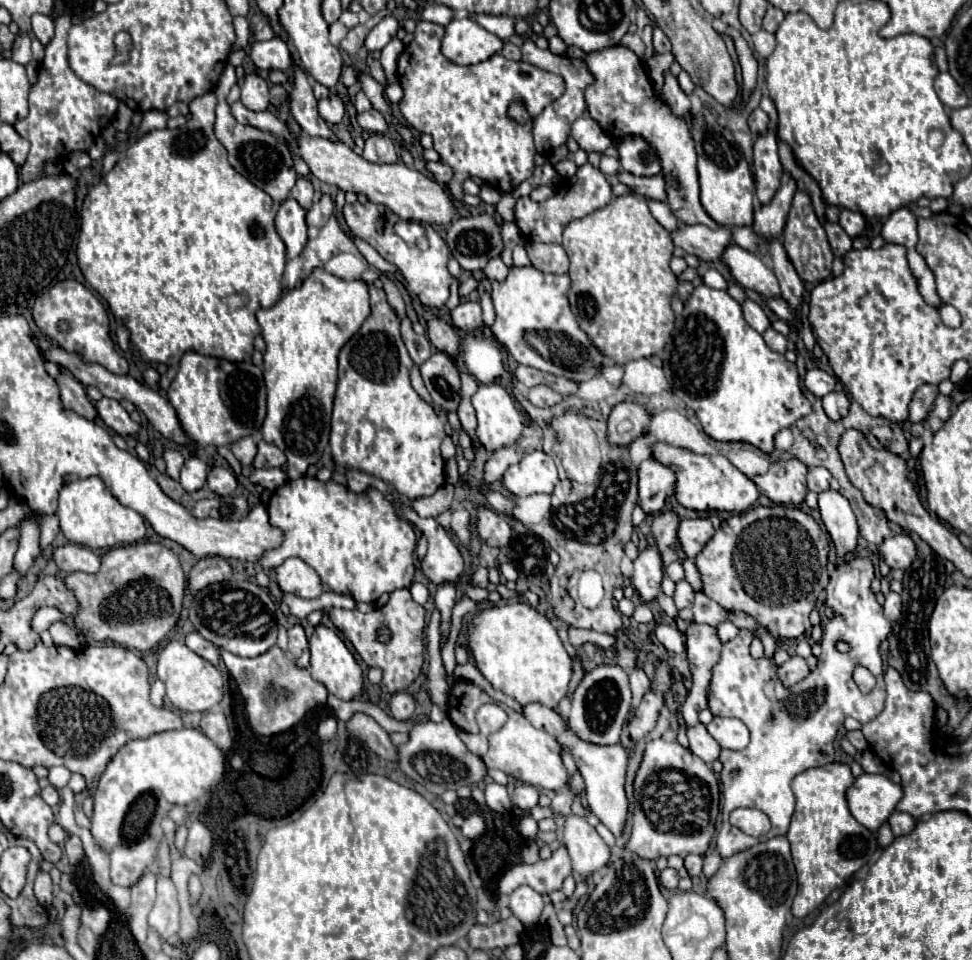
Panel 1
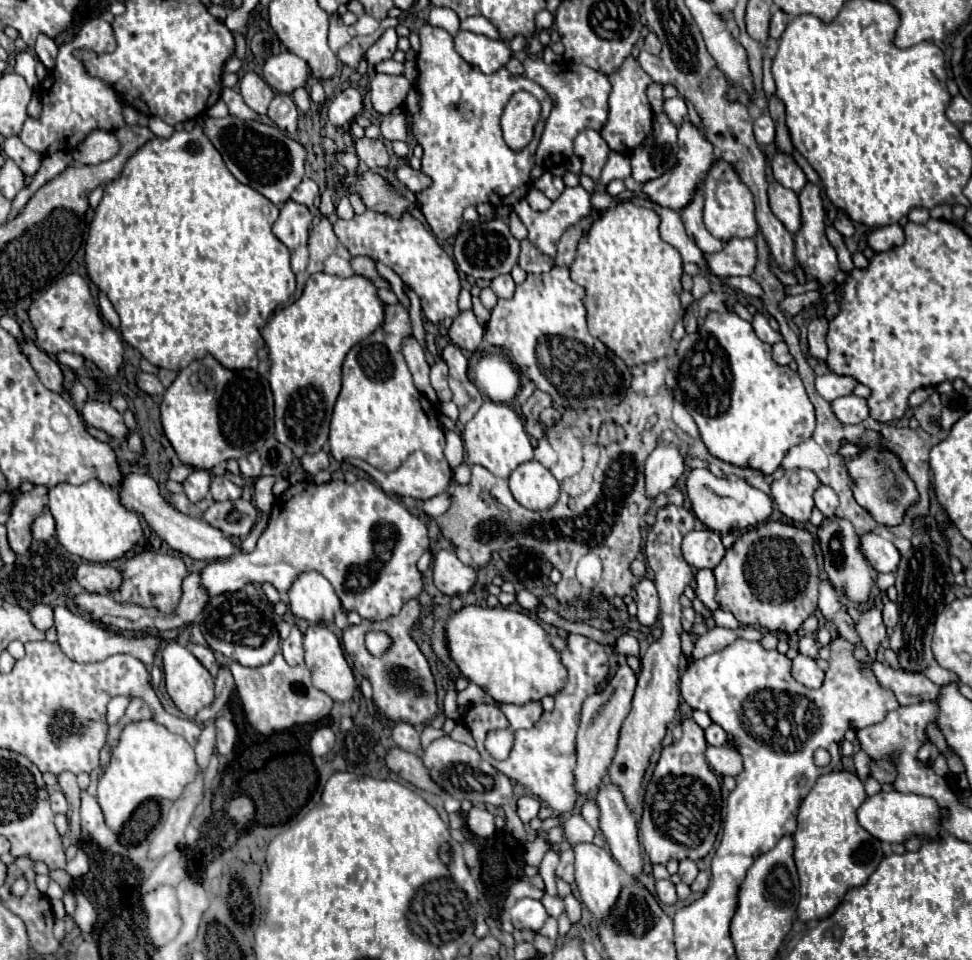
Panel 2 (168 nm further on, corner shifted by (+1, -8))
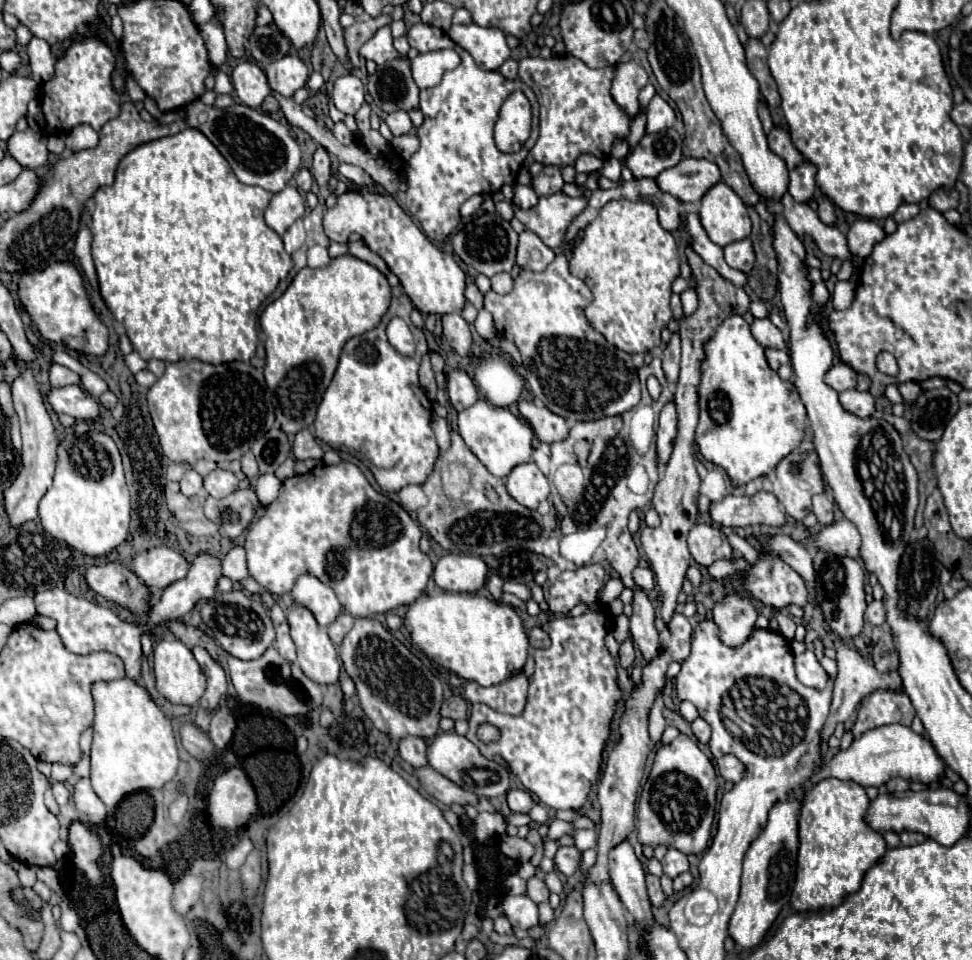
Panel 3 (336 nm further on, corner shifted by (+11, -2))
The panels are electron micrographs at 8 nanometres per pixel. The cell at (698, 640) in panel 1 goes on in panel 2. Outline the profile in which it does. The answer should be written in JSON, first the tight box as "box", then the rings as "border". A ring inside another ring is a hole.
{"box":[640,720,722,864],"border":[[[682,720],[684,736],[672,746],[664,748],[654,768],[652,780],[644,796],[644,814],[640,822],[642,846],[652,864],[666,864],[668,860],[700,860],[704,858],[720,830],[722,796],[720,782],[706,762],[704,730],[694,720]]]}

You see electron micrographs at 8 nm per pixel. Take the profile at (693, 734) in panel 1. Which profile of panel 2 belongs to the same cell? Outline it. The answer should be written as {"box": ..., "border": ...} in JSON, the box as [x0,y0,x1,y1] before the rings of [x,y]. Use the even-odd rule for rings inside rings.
{"box":[706,746,742,778],"border":[[[708,746],[706,760],[708,760],[710,768],[720,776],[734,776],[736,778],[742,772],[742,758],[732,748]]]}

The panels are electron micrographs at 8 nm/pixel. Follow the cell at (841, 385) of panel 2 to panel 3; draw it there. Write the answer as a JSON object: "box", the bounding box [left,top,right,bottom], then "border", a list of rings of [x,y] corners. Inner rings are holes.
{"box":[824,364,856,392],"border":[[[834,364],[824,380],[830,388],[834,388],[836,392],[842,392],[842,390],[850,390],[850,388],[856,388],[856,372],[854,372],[854,380],[852,380],[852,368],[846,366],[846,364]]]}

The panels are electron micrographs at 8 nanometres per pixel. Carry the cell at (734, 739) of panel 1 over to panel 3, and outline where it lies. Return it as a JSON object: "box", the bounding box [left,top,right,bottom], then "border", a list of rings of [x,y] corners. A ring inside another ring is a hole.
{"box":[692,718,710,744],"border":[[[696,718],[696,720],[692,722],[692,732],[694,732],[694,736],[696,736],[700,742],[708,744],[708,740],[710,740],[710,726],[708,726],[706,720]]]}

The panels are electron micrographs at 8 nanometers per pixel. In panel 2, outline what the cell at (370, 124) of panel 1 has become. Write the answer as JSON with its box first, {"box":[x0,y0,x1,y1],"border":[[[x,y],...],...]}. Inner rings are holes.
{"box":[380,106,408,140],"border":[[[402,106],[400,110],[394,110],[392,114],[388,114],[380,124],[380,132],[388,140],[406,140],[406,136],[408,136],[408,112],[406,112],[406,108]]]}

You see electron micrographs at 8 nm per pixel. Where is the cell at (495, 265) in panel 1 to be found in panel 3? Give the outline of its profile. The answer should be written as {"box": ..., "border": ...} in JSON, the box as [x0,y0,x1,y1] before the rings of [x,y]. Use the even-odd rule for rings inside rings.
{"box":[490,272,512,294],"border":[[[506,272],[494,274],[494,276],[490,278],[490,282],[492,282],[492,290],[498,292],[498,294],[508,294],[508,292],[512,290],[512,278],[510,278],[510,274],[506,274]]]}

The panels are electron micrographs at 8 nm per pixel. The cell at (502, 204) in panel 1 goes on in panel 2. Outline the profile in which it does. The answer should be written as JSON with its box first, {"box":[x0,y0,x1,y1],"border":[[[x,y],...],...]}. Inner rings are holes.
{"box":[508,216,528,240],"border":[[[510,216],[510,218],[508,218],[508,224],[510,224],[510,230],[512,230],[512,234],[514,234],[518,240],[524,240],[524,238],[528,236],[528,232],[526,232],[526,226],[520,222],[520,218],[518,218],[518,216]]]}

